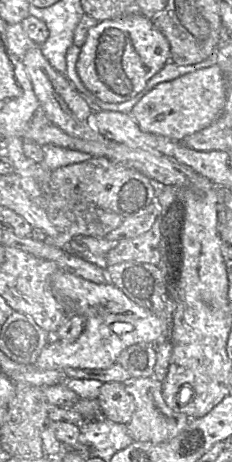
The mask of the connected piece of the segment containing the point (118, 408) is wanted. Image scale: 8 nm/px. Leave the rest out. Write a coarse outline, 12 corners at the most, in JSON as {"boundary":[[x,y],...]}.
{"boundary":[[106,382],[97,397],[102,417],[128,424],[133,397],[121,382]]}

